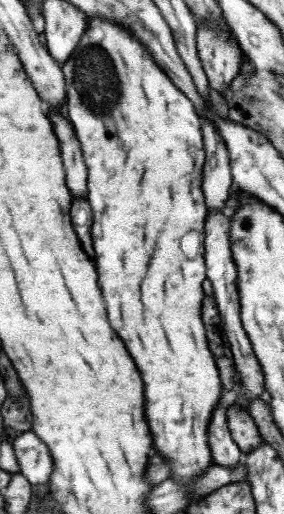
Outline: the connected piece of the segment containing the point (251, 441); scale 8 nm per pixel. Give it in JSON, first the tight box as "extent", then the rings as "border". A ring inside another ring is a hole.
{"extent":[225,405,260,454],"border":[[[231,405],[227,407],[225,415],[231,439],[243,454],[249,453],[254,447],[258,446],[260,435],[255,422],[246,409]]]}

